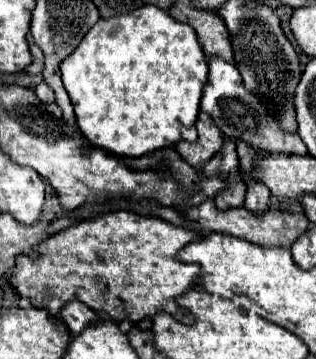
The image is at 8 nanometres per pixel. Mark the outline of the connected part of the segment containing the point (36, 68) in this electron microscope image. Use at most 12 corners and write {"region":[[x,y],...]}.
{"region":[[28,34],[28,44],[32,52],[30,74],[40,74],[44,66],[42,50],[32,42]]}

